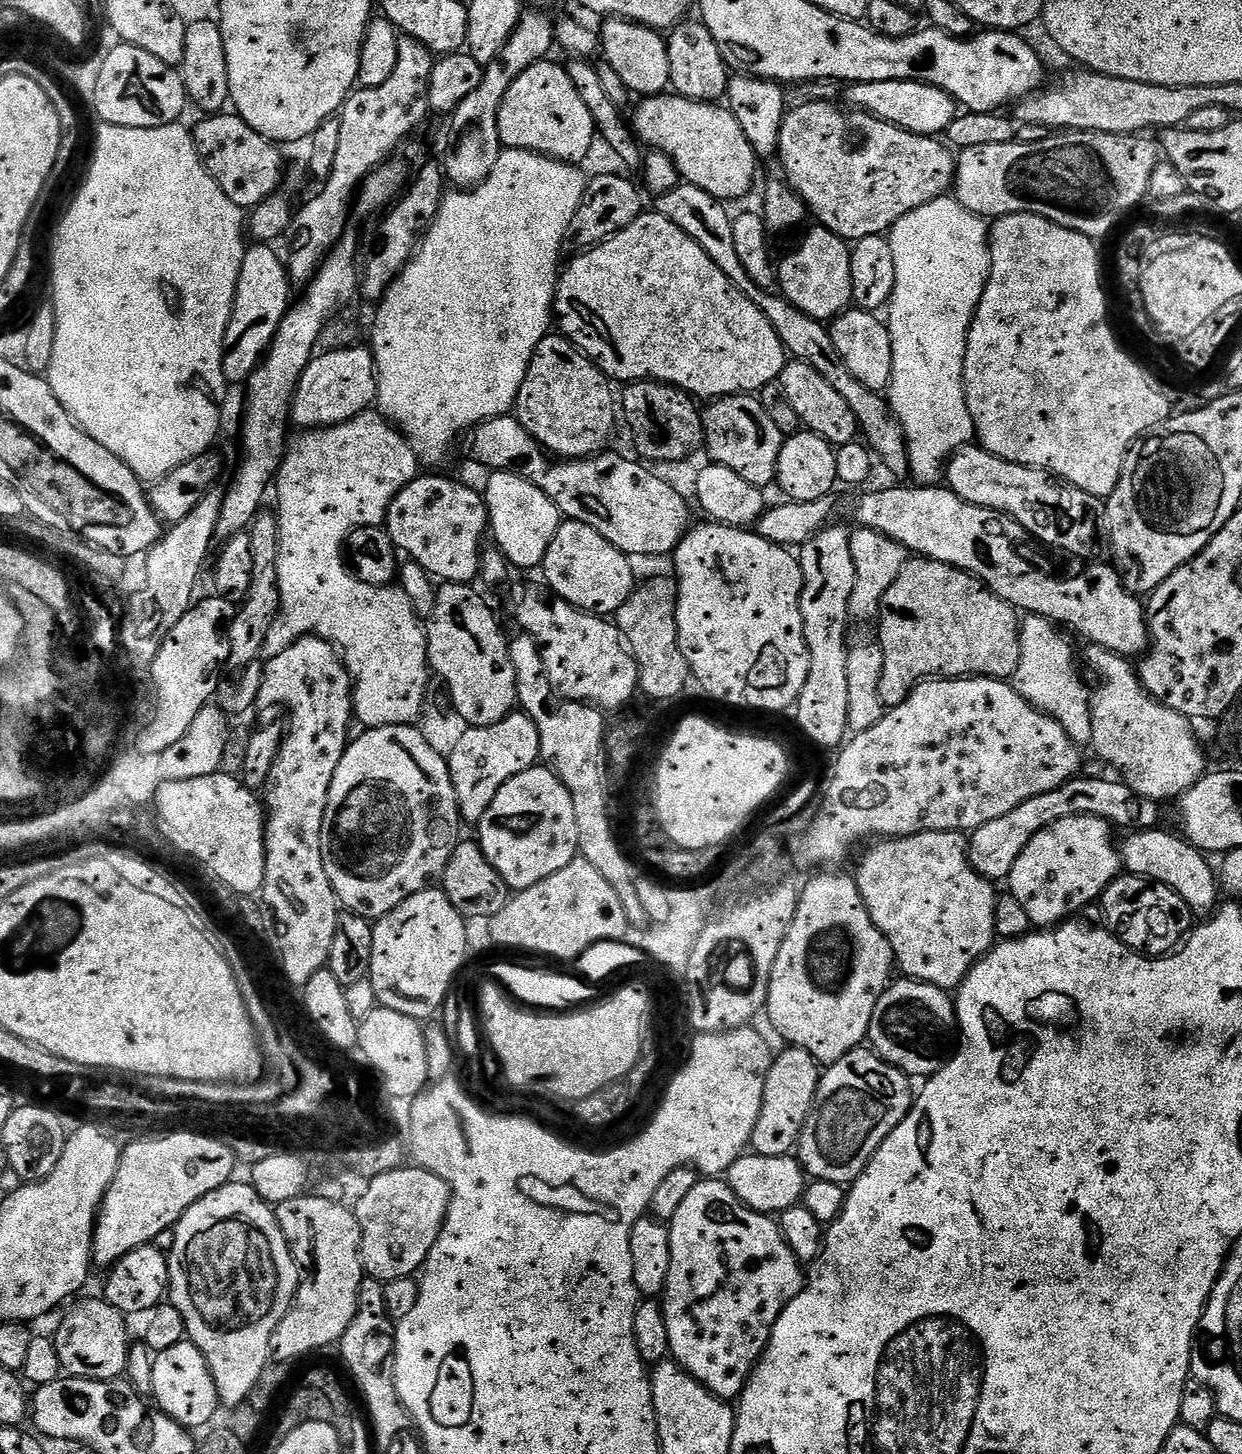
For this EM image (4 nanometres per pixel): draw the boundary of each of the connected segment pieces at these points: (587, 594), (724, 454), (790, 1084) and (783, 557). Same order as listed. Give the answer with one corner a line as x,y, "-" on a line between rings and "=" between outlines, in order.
565,519
550,542
550,550
546,550
542,565
543,583
578,611
612,618
632,593
632,564
630,557
602,538
594,526
=
752,394
721,396
703,409
704,447
707,459
713,464
730,466
734,474
746,478
754,486
767,489
776,479
778,456
784,445
785,436
762,410
759,399
=
791,1046
775,1057
766,1074
762,1110
754,1126
751,1151
758,1156
786,1156
799,1145
800,1131
812,1109
822,1075
822,1066
806,1050
=
703,522
689,527
688,533
680,539
680,544
674,553
676,572
674,571
678,602
676,603
676,621
678,622
678,646
688,663
688,671
698,683
704,687
708,696
721,700
724,704
733,704
736,708
757,708
760,712
784,712
795,705
796,699
802,694
802,686
806,686
806,674
810,670
810,658
806,638
802,630
802,610
800,595
804,589
804,575
800,569
799,559
792,556
787,547
772,544
766,538
752,530
728,528
724,524

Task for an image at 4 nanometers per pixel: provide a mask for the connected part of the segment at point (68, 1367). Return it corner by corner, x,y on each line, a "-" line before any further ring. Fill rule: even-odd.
107,1300
77,1301
76,1306
71,1305
66,1311
53,1340
61,1369
73,1379
96,1381
110,1381
121,1379
128,1368
128,1323
124,1313
110,1306

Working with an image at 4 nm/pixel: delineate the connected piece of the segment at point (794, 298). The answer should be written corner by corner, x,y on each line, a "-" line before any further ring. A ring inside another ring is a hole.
812,226
812,229
800,240
800,245
778,264
778,292
784,299
791,302
802,314
810,314
810,318
831,322
841,312
848,311
853,303
852,279
850,278
850,258
852,250
849,241
843,240
829,228

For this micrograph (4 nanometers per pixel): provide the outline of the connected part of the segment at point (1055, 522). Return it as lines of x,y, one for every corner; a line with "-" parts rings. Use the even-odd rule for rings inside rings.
973,442
959,448
948,459
946,484
954,494
958,494
958,498
1017,520
1025,533
1028,531
1030,535
1037,536
1048,548
1061,548
1072,556
1081,556
1084,562
1109,555
1109,541
1100,540
1102,521
1106,516
1101,497
1066,484
1051,472
1006,462

